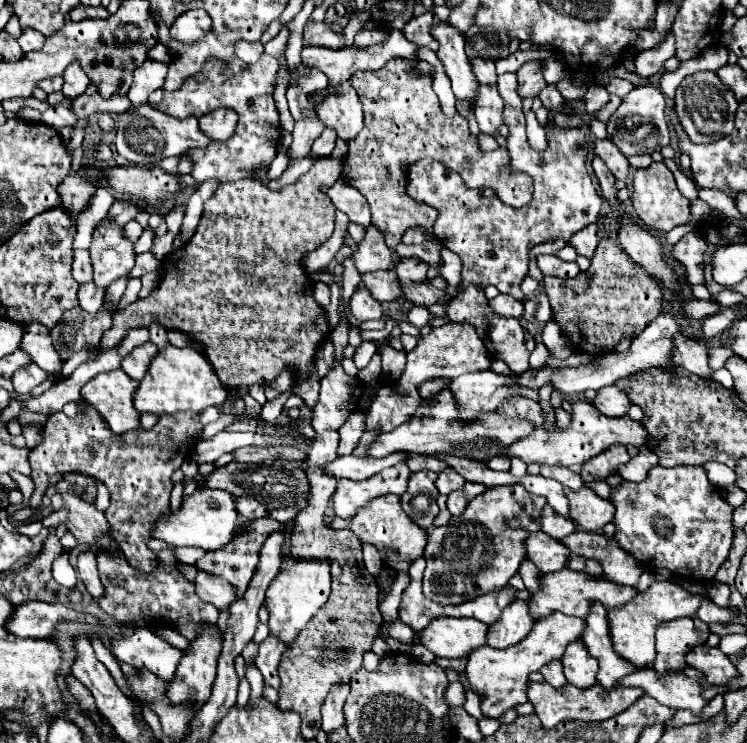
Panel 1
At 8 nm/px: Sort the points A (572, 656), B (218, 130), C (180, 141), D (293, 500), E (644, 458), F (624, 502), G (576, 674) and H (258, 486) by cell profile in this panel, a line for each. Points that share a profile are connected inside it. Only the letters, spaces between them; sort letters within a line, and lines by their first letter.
A G
B
C
D H
E
F

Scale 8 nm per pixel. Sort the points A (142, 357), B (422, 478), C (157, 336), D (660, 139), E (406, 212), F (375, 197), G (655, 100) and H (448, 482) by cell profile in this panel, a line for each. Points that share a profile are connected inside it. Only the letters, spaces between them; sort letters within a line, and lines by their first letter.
A
B
C
D G
E F
H

